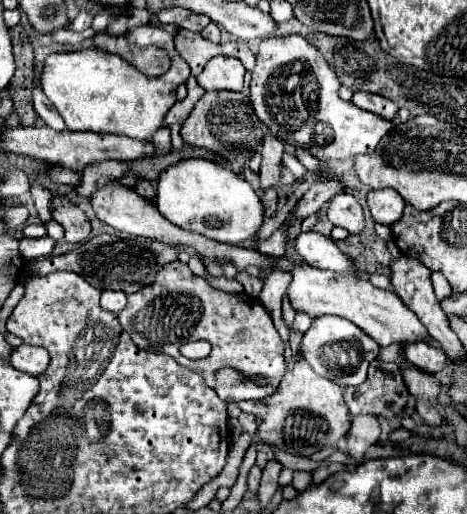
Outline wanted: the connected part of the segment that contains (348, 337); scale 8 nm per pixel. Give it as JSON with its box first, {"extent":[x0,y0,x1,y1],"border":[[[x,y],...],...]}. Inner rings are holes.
{"extent":[300,315,380,387],"border":[[[322,315],[316,317],[312,321],[310,331],[304,333],[300,351],[304,361],[308,361],[318,375],[338,383],[340,387],[348,387],[348,385],[362,385],[362,381],[366,381],[366,369],[378,357],[380,345],[372,341],[368,335],[364,335],[354,323],[334,315]]]}

